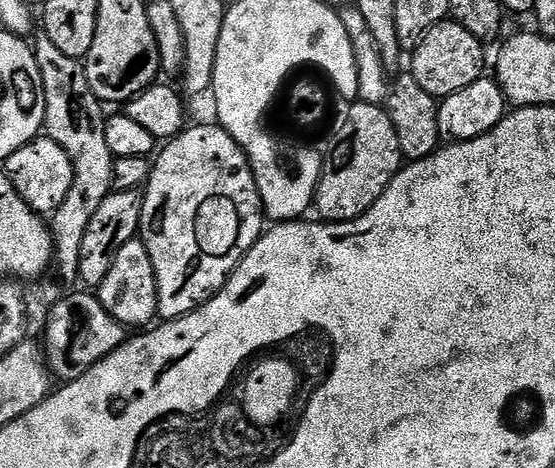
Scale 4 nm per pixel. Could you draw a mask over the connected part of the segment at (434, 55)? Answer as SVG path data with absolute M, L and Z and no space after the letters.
M443 21L428 29L428 33L418 42L412 52L414 60L411 61L409 70L416 81L420 81L424 93L441 101L446 96L472 85L472 81L483 78L482 51L484 45L476 37L472 37L468 29L453 21Z

